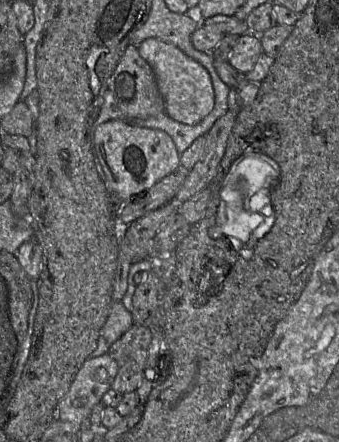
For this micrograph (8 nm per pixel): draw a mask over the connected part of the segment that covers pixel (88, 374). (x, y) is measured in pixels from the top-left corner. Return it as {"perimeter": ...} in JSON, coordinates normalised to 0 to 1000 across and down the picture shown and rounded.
{"perimeter":[[[322,799],[260,810],[165,923],[165,946],[239,964],[327,880],[348,821]]]}

